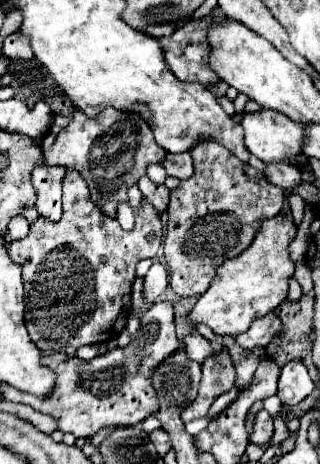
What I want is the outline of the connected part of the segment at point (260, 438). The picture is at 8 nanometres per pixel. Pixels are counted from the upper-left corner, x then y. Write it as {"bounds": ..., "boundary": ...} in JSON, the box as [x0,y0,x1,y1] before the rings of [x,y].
{"bounds":[249,409,273,447],"boundary":[[[262,409],[255,417],[255,433],[249,439],[259,447],[269,447],[271,437],[273,437],[273,419],[265,409]]]}

